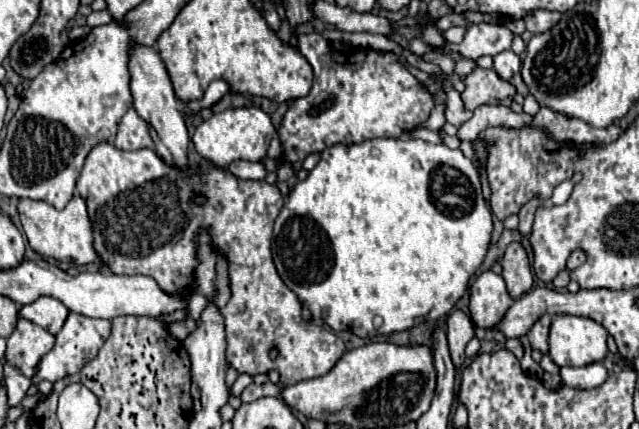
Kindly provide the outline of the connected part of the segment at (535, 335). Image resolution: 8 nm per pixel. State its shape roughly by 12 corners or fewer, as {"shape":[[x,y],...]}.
{"shape":[[542,315],[528,331],[530,345],[548,353],[552,315]]}

